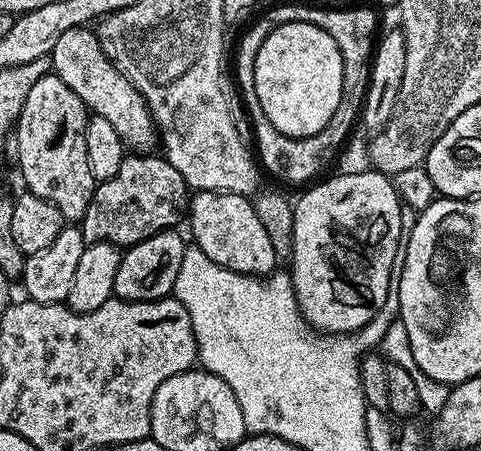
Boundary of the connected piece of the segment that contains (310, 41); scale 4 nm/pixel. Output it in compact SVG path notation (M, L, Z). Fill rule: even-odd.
M284 20L268 34L265 38L265 42L261 42L261 46L255 49L253 82L255 83L254 103L261 110L265 110L265 118L269 118L269 122L273 122L273 126L277 126L277 130L281 134L292 136L293 138L312 136L313 134L317 134L317 130L325 130L329 118L333 118L333 114L337 114L337 102L341 102L341 90L343 89L343 63L341 62L341 50L337 50L337 42L333 42L333 38L329 34L325 34L325 30L321 30L321 26L310 24L304 20Z

